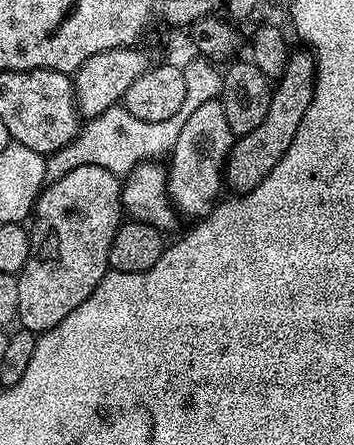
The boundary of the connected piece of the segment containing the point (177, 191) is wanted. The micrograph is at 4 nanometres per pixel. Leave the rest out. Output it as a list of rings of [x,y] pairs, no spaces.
[[[219,99],[205,101],[205,105],[200,105],[181,128],[177,145],[169,152],[171,167],[166,168],[166,173],[167,194],[184,216],[202,217],[215,206],[220,198],[219,190],[225,187],[225,164],[232,142],[229,121],[225,121],[225,109]]]

